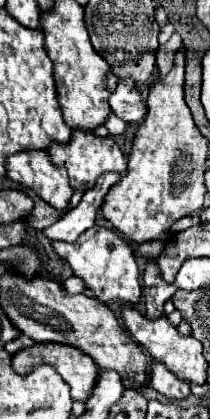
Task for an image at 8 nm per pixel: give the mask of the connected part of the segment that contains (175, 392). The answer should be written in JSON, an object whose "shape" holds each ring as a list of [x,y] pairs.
{"shape":[[[152,362],[150,386],[168,398],[186,398],[190,394],[190,384],[180,382],[162,362]]]}

